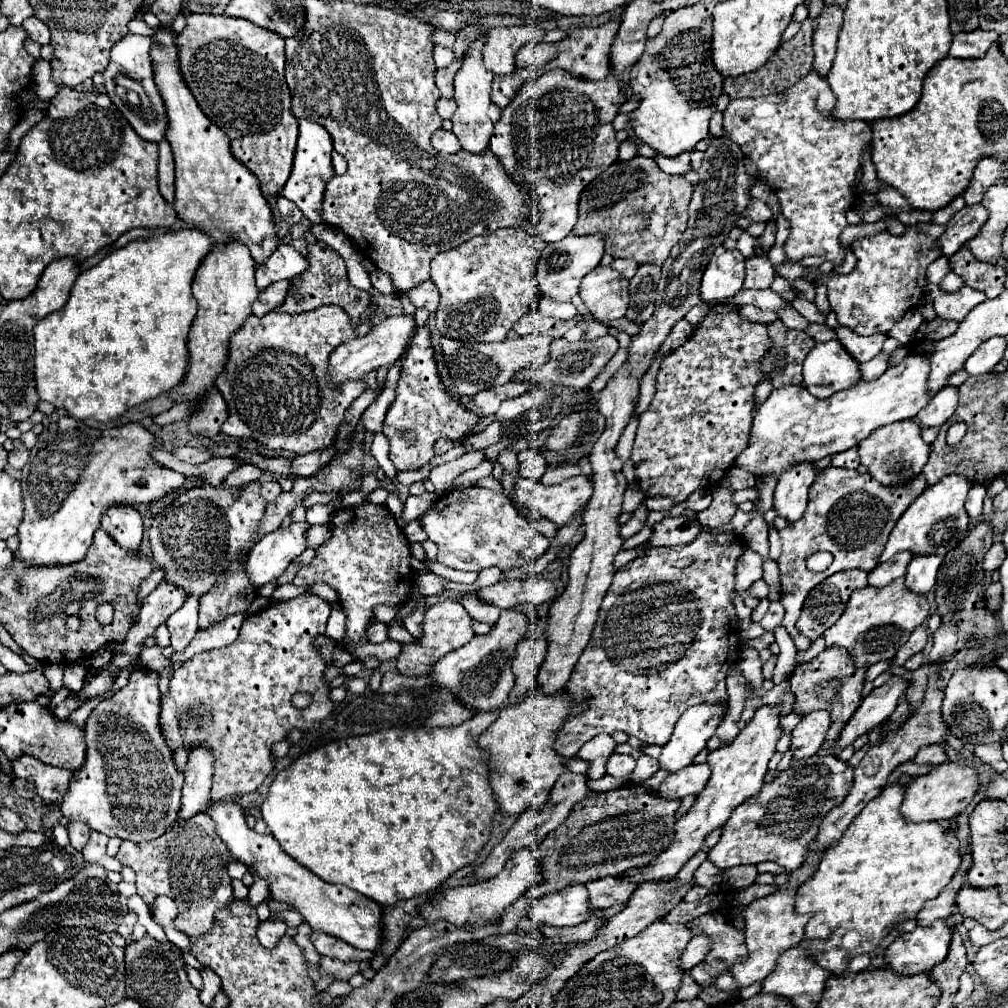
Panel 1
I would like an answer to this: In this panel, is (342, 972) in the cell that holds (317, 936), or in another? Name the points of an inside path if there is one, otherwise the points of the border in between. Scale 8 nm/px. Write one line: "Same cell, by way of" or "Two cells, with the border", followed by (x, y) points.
Two cells, with the border (321, 957), (333, 957), (334, 959), (345, 961), (346, 963), (350, 961), (357, 961), (361, 965)

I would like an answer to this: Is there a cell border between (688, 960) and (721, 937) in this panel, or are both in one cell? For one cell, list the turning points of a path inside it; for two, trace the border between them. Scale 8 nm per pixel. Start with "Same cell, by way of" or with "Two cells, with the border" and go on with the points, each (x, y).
Two cells, with the border (688, 971), (704, 961), (709, 950), (712, 950), (711, 937), (701, 934)

